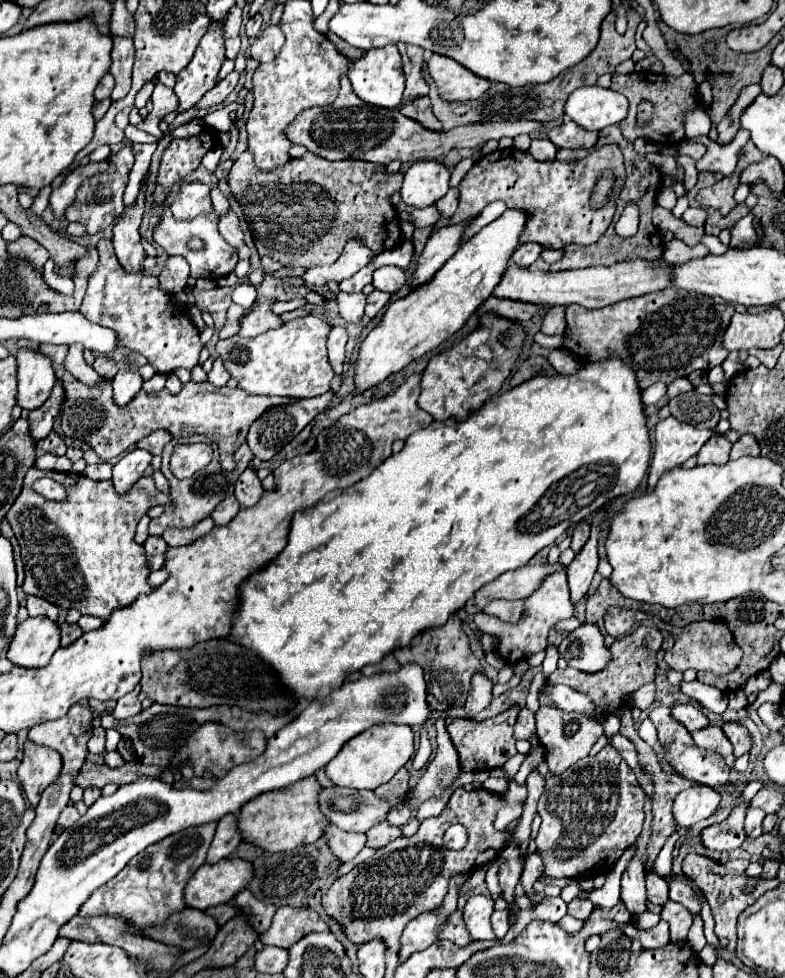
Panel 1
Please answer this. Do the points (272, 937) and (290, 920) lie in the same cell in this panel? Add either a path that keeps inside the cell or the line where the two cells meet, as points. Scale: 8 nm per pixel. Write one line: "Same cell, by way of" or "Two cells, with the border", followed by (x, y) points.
Same cell, by way of (280, 937)

